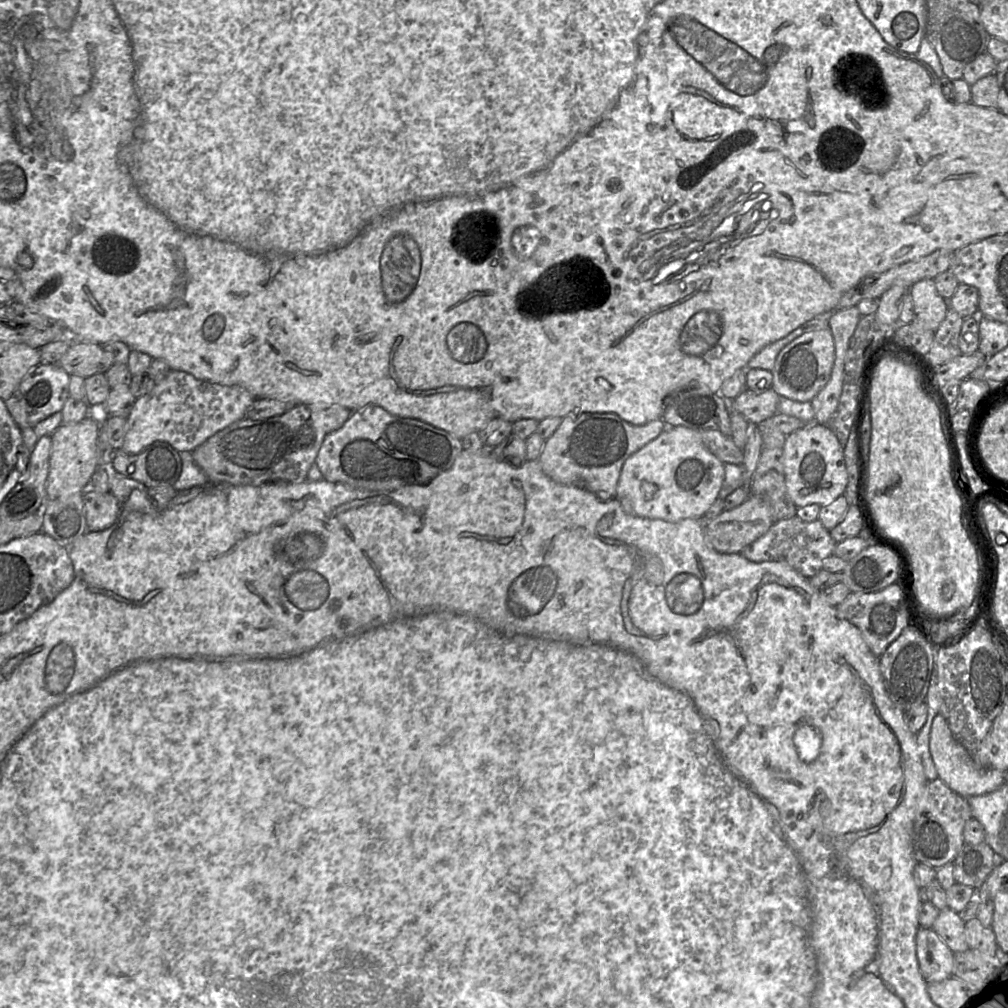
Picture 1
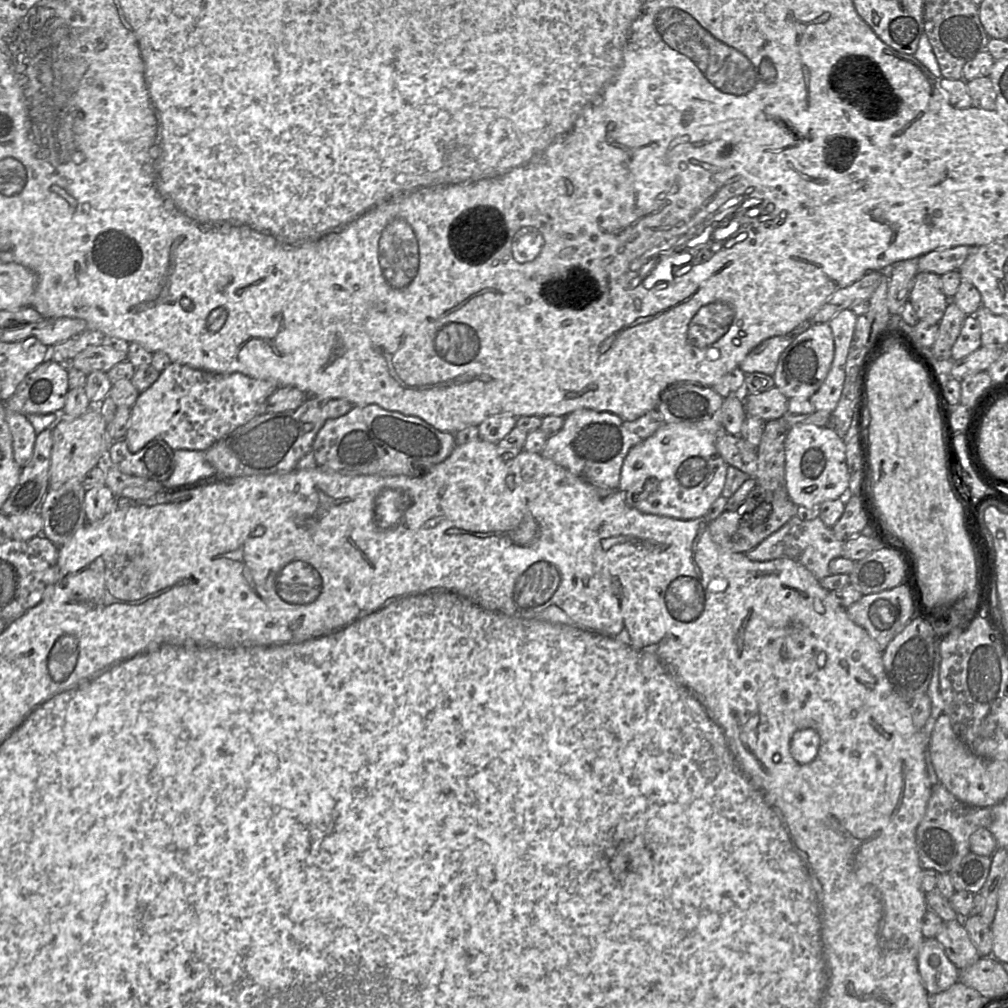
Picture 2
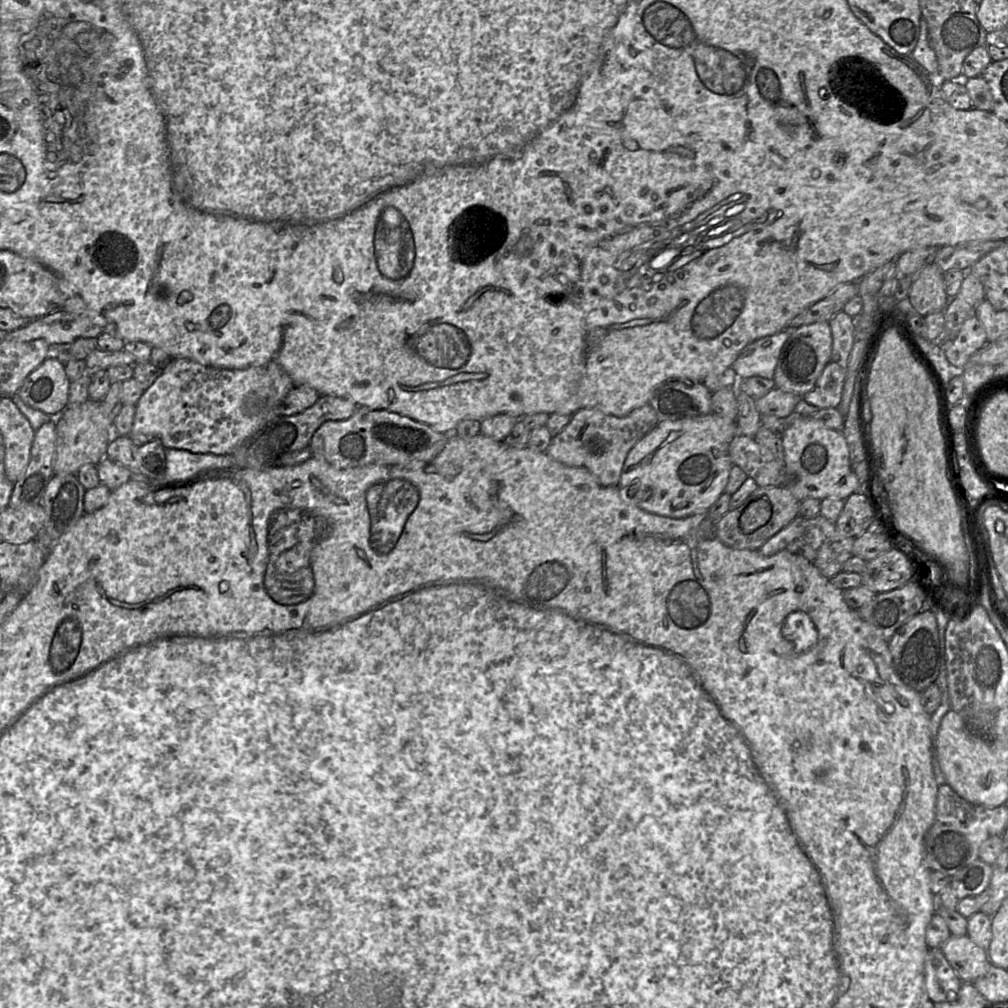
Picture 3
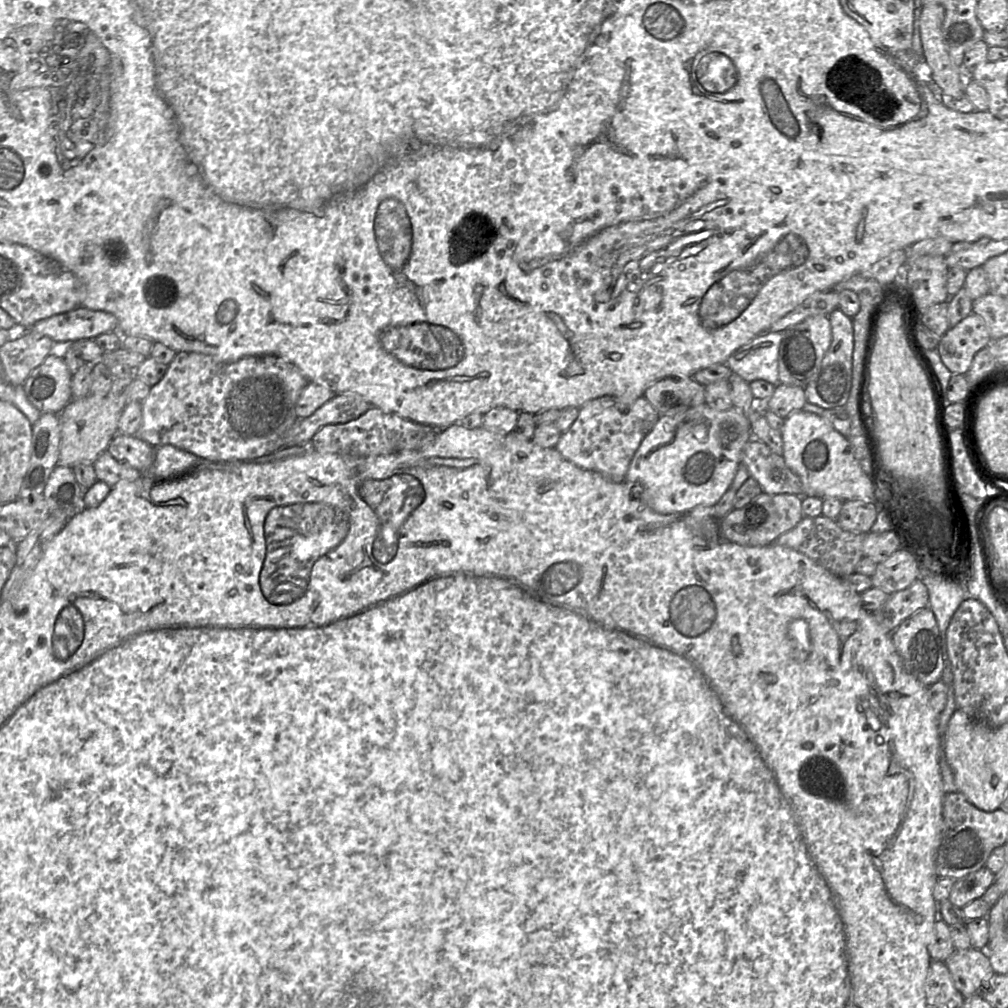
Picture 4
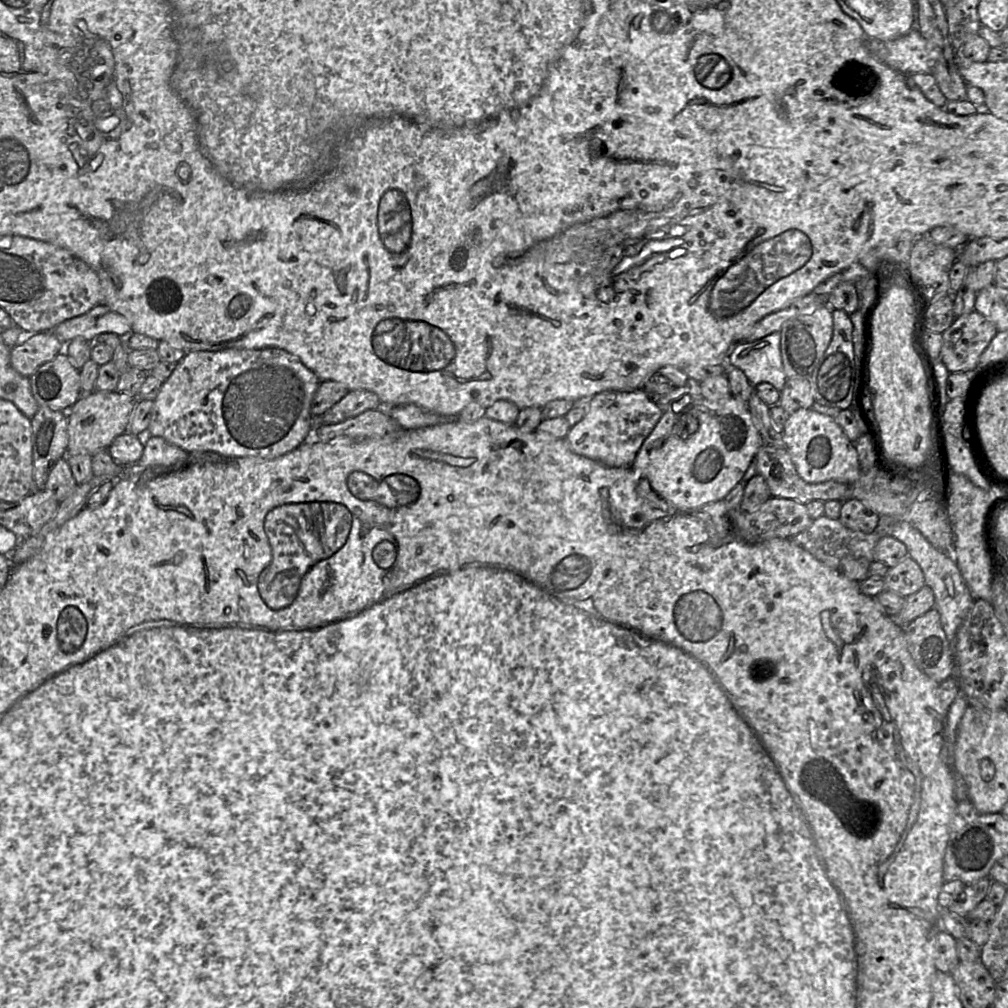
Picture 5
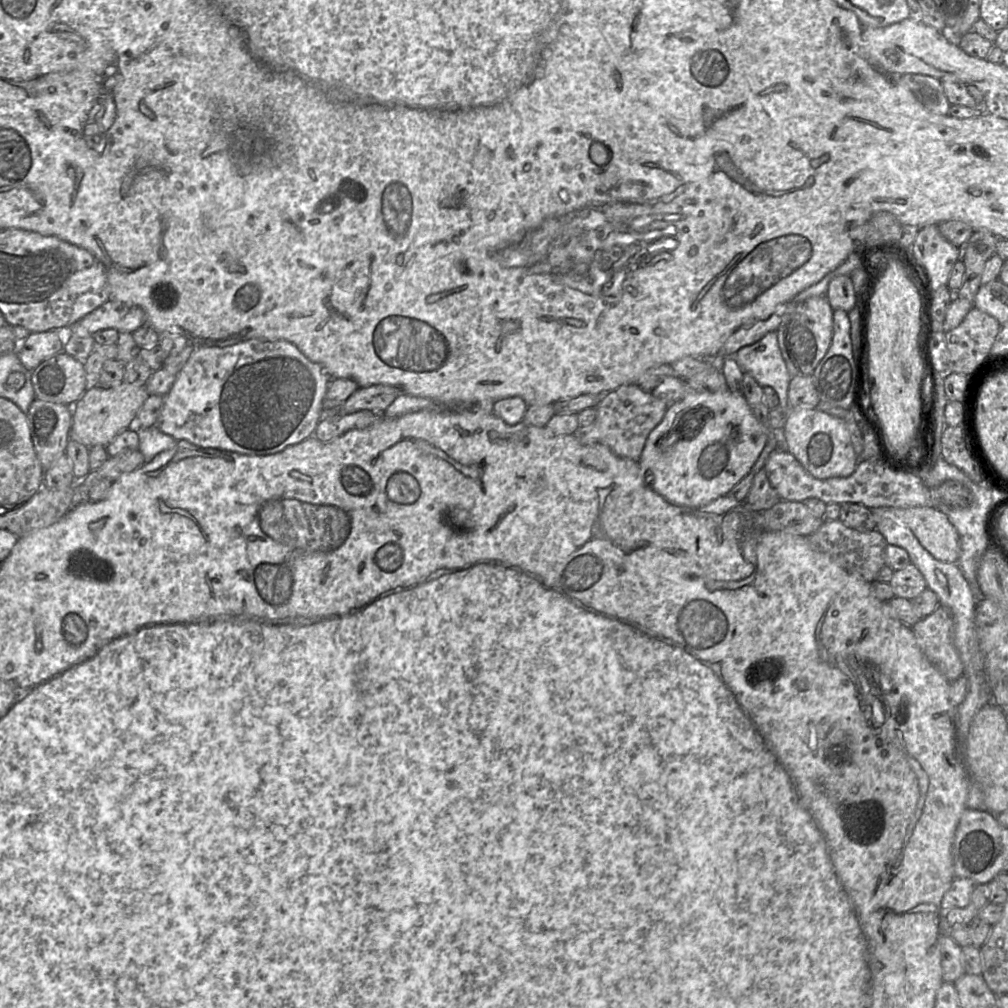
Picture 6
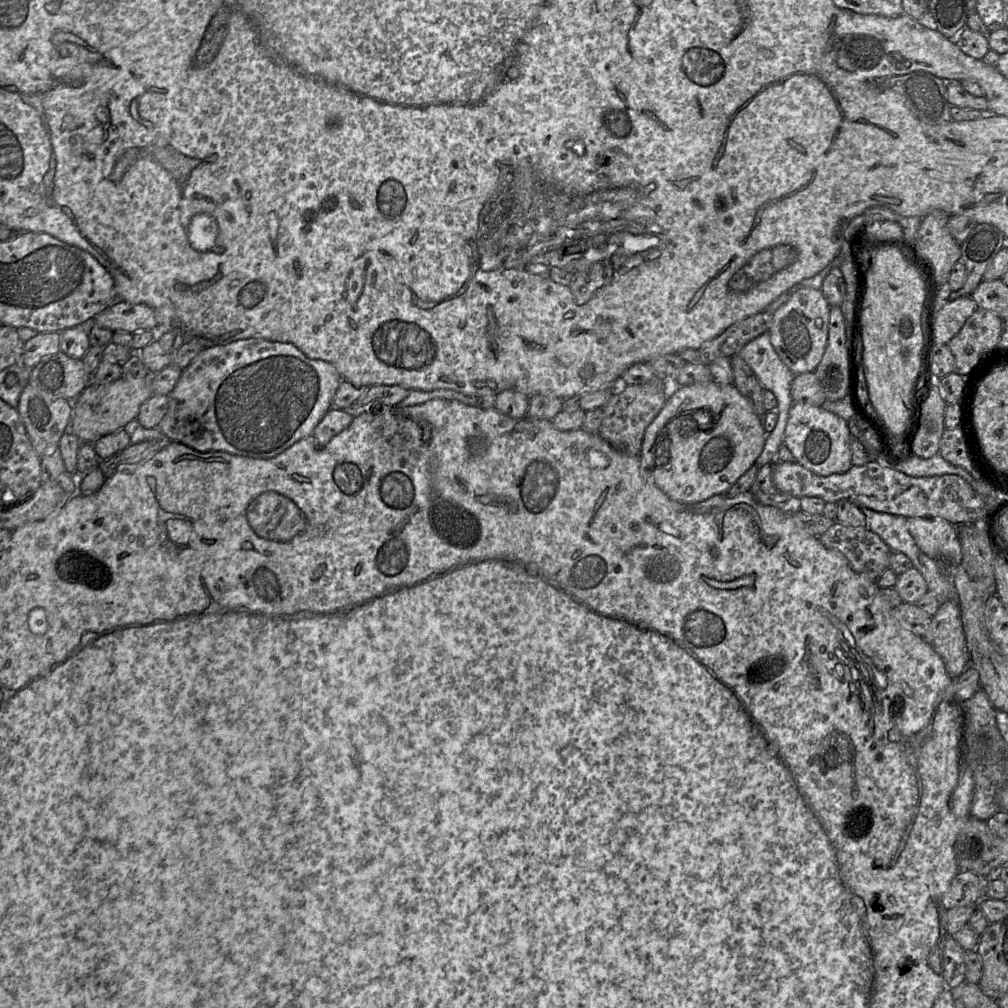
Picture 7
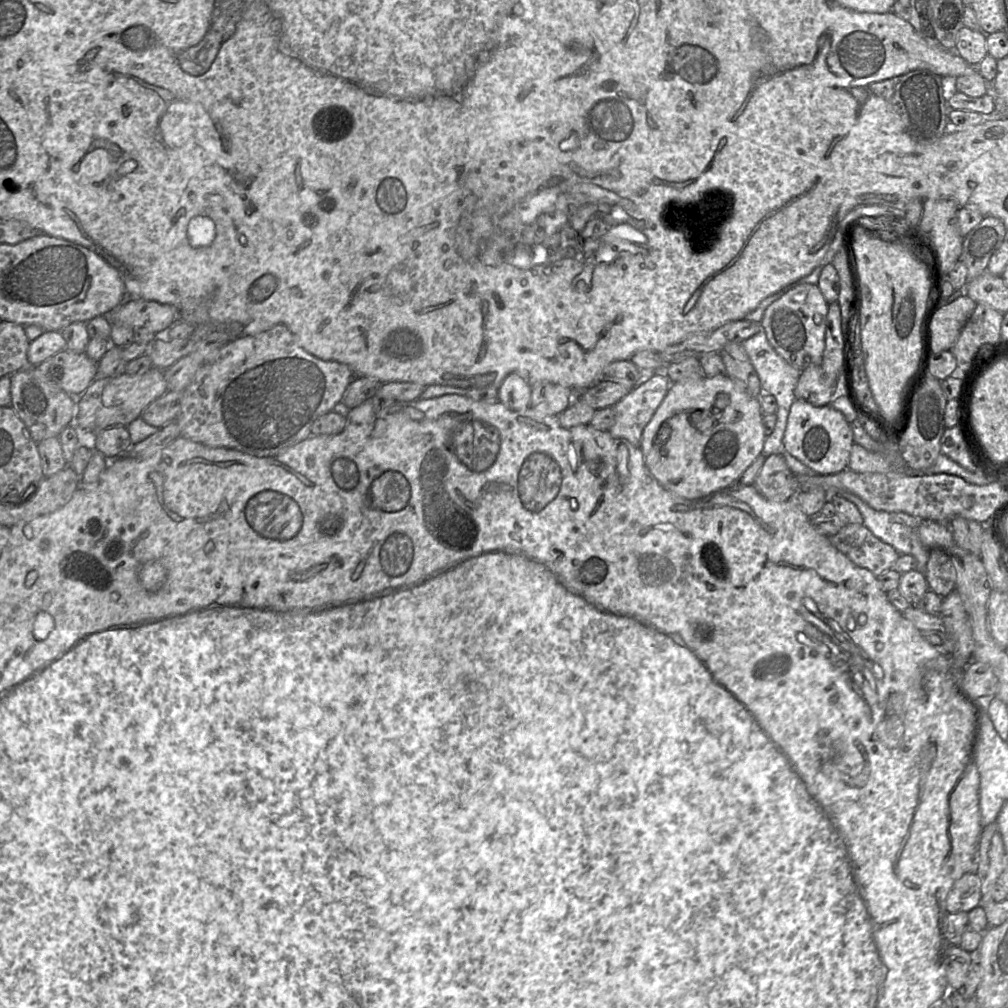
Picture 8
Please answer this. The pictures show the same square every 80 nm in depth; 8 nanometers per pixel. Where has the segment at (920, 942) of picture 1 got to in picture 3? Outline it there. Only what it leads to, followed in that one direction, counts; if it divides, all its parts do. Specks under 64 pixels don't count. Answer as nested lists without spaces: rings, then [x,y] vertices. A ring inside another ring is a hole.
[[[941,948],[927,949],[924,981],[927,996],[933,1004],[955,1001],[962,984]]]

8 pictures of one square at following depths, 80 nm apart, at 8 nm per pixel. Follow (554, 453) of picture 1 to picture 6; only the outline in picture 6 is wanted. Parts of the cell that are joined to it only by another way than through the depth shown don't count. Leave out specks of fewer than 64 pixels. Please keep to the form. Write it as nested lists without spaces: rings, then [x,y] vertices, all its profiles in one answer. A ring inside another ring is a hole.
[[[637,384],[623,385],[599,396],[594,406],[596,419],[590,426],[577,430],[575,435],[583,443],[602,444],[619,457],[638,461],[648,435],[662,420],[668,406]]]

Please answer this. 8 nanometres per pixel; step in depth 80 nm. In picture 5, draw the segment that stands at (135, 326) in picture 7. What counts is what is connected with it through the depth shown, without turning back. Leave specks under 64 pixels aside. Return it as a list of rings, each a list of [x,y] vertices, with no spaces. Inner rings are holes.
[[[98,304],[85,314],[60,323],[52,332],[63,343],[68,343],[75,338],[90,341],[101,333],[130,337],[132,329],[122,314],[105,304]]]

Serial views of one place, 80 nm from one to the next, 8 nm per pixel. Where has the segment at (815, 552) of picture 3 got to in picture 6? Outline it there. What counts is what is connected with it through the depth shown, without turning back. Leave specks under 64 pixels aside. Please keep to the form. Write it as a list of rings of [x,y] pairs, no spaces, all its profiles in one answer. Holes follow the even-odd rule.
[[[825,520],[816,532],[805,537],[813,549],[830,556],[853,576],[868,583],[876,580],[878,572],[885,565],[887,543],[876,529],[859,531],[846,526],[840,520]]]

